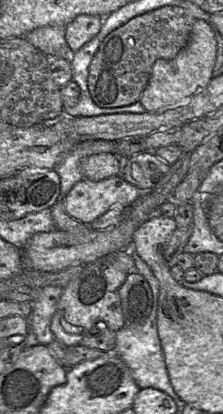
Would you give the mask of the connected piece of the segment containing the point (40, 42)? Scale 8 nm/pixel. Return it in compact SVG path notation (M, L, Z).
M42 26L23 37L49 58L60 58L69 54L69 48L65 40L65 27Z

